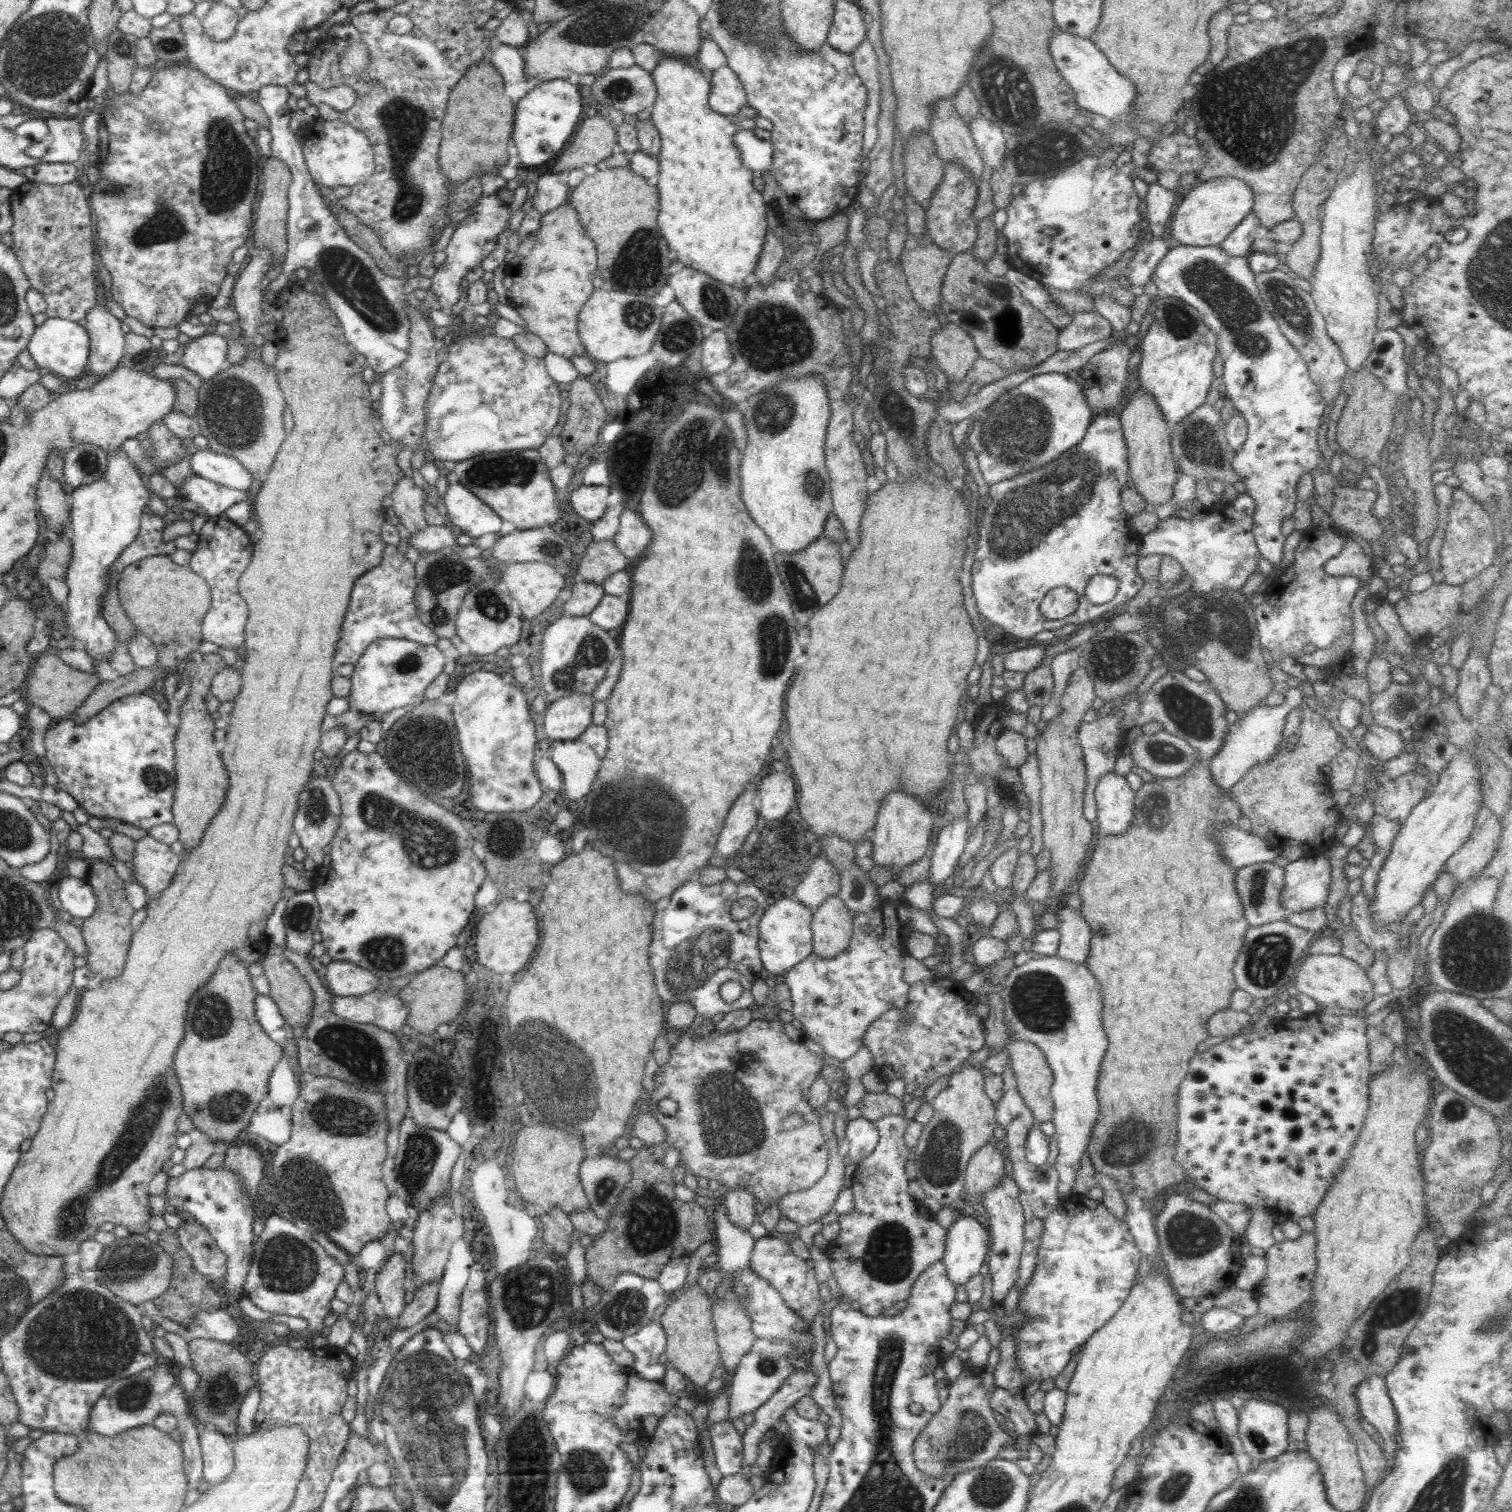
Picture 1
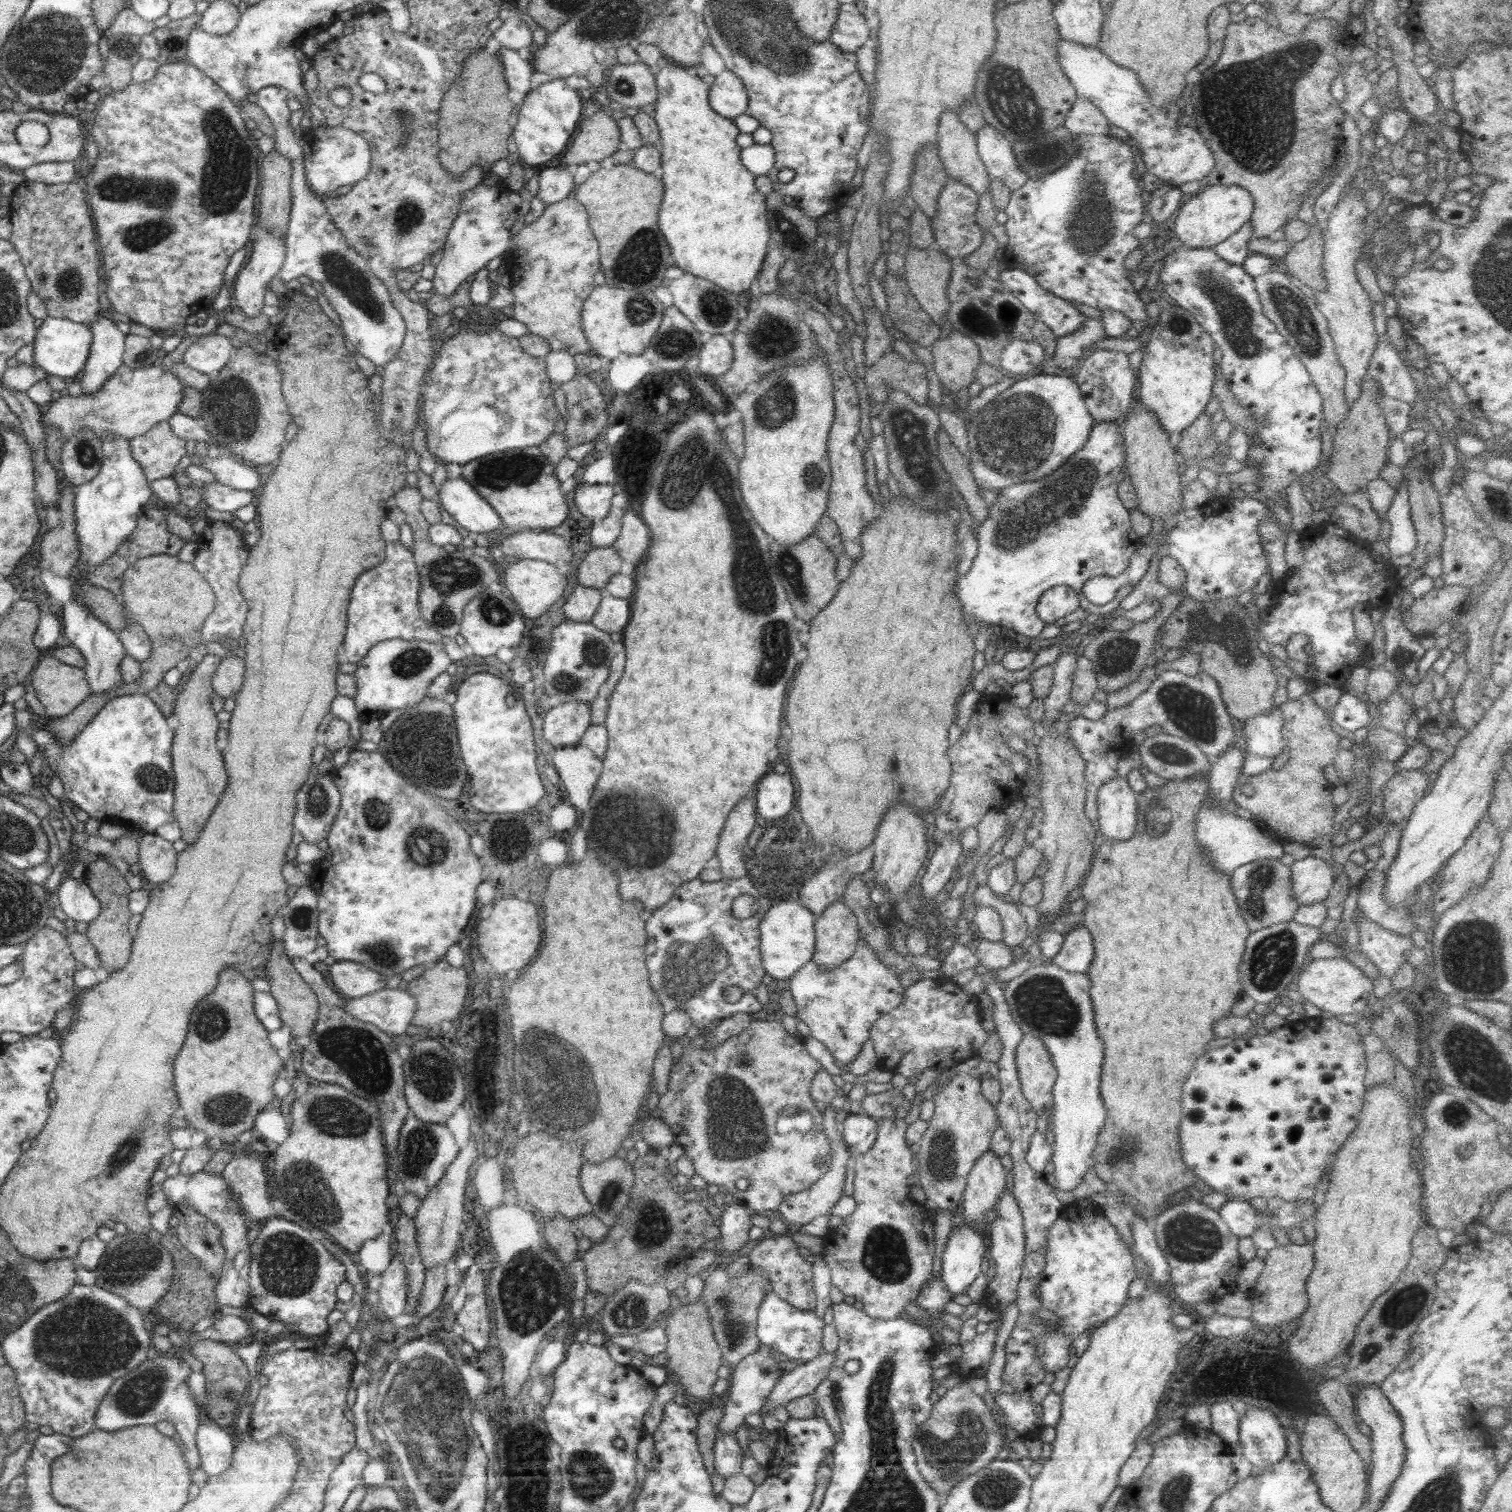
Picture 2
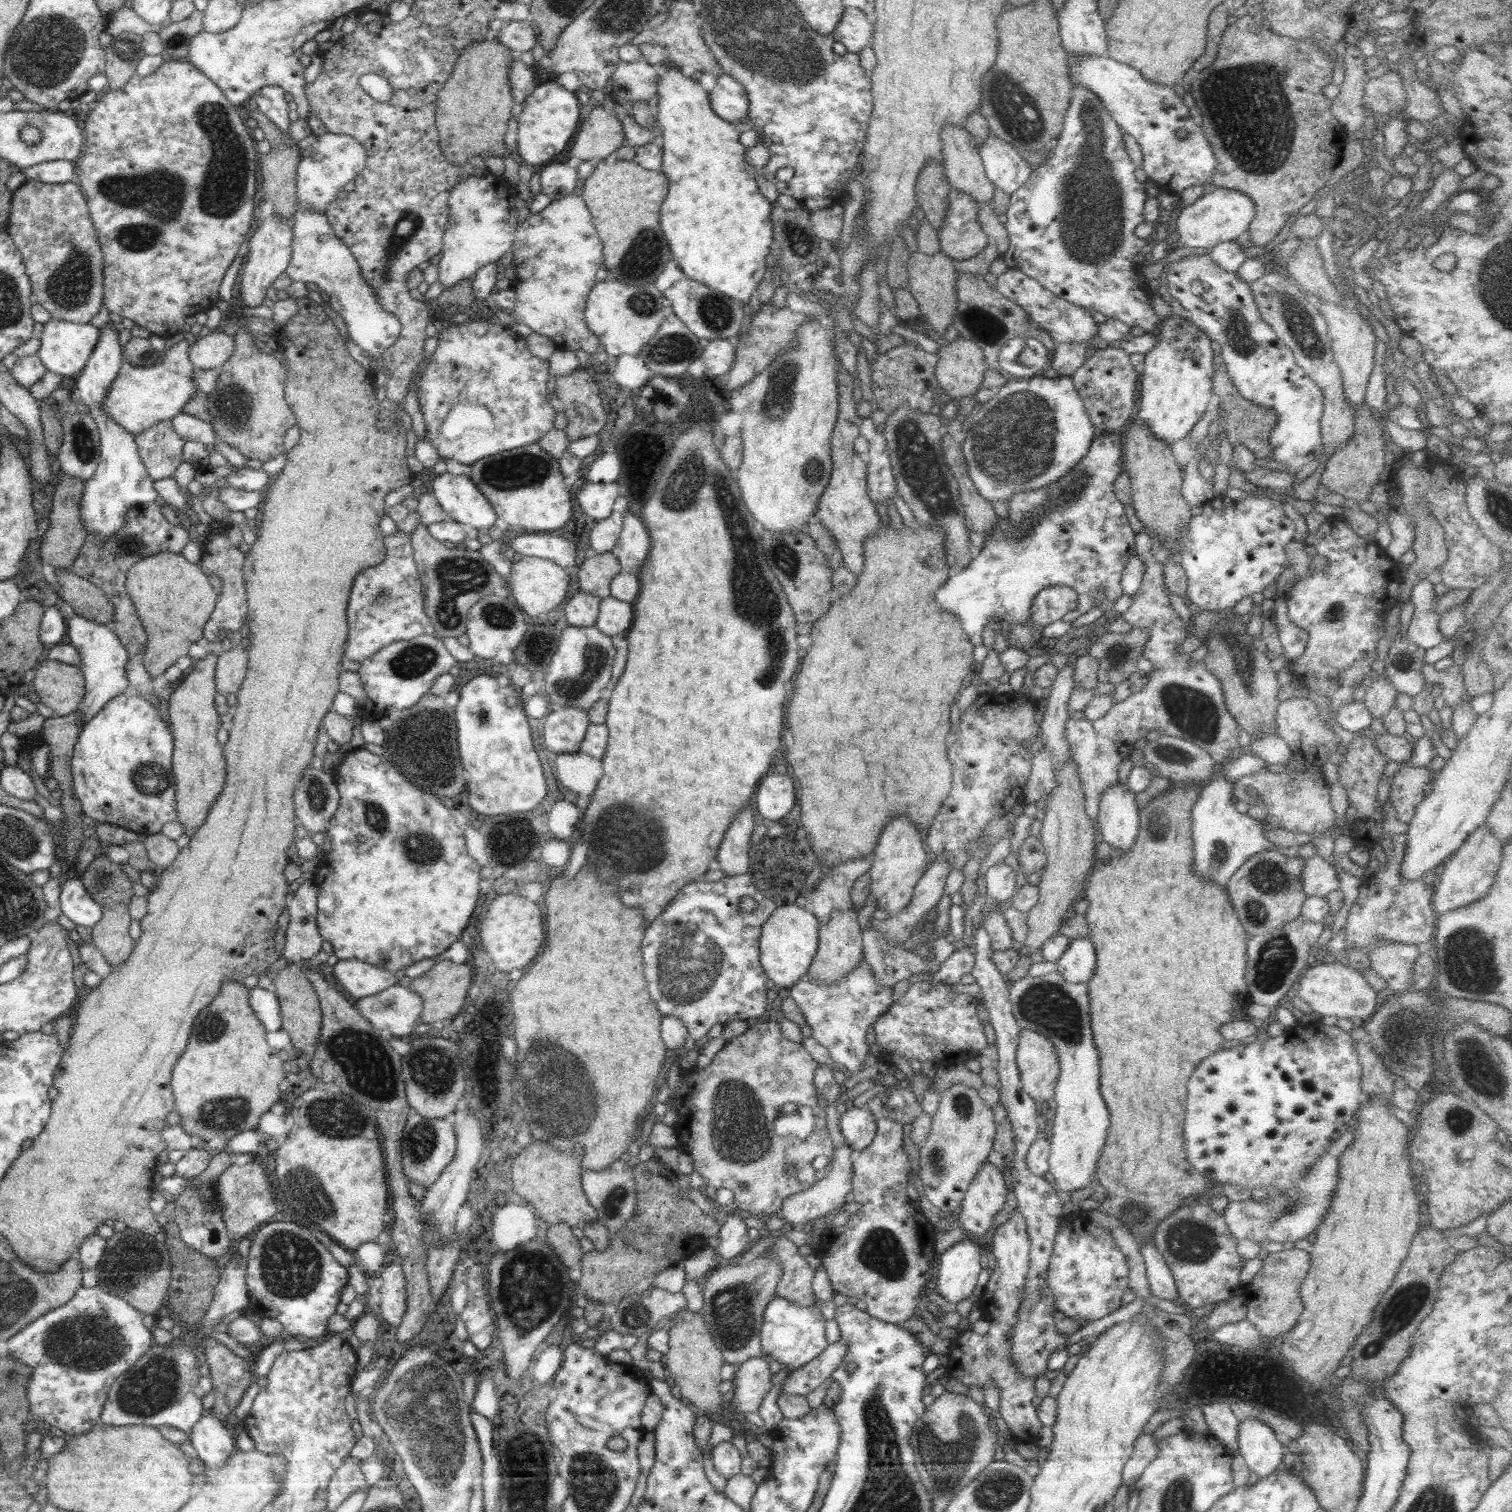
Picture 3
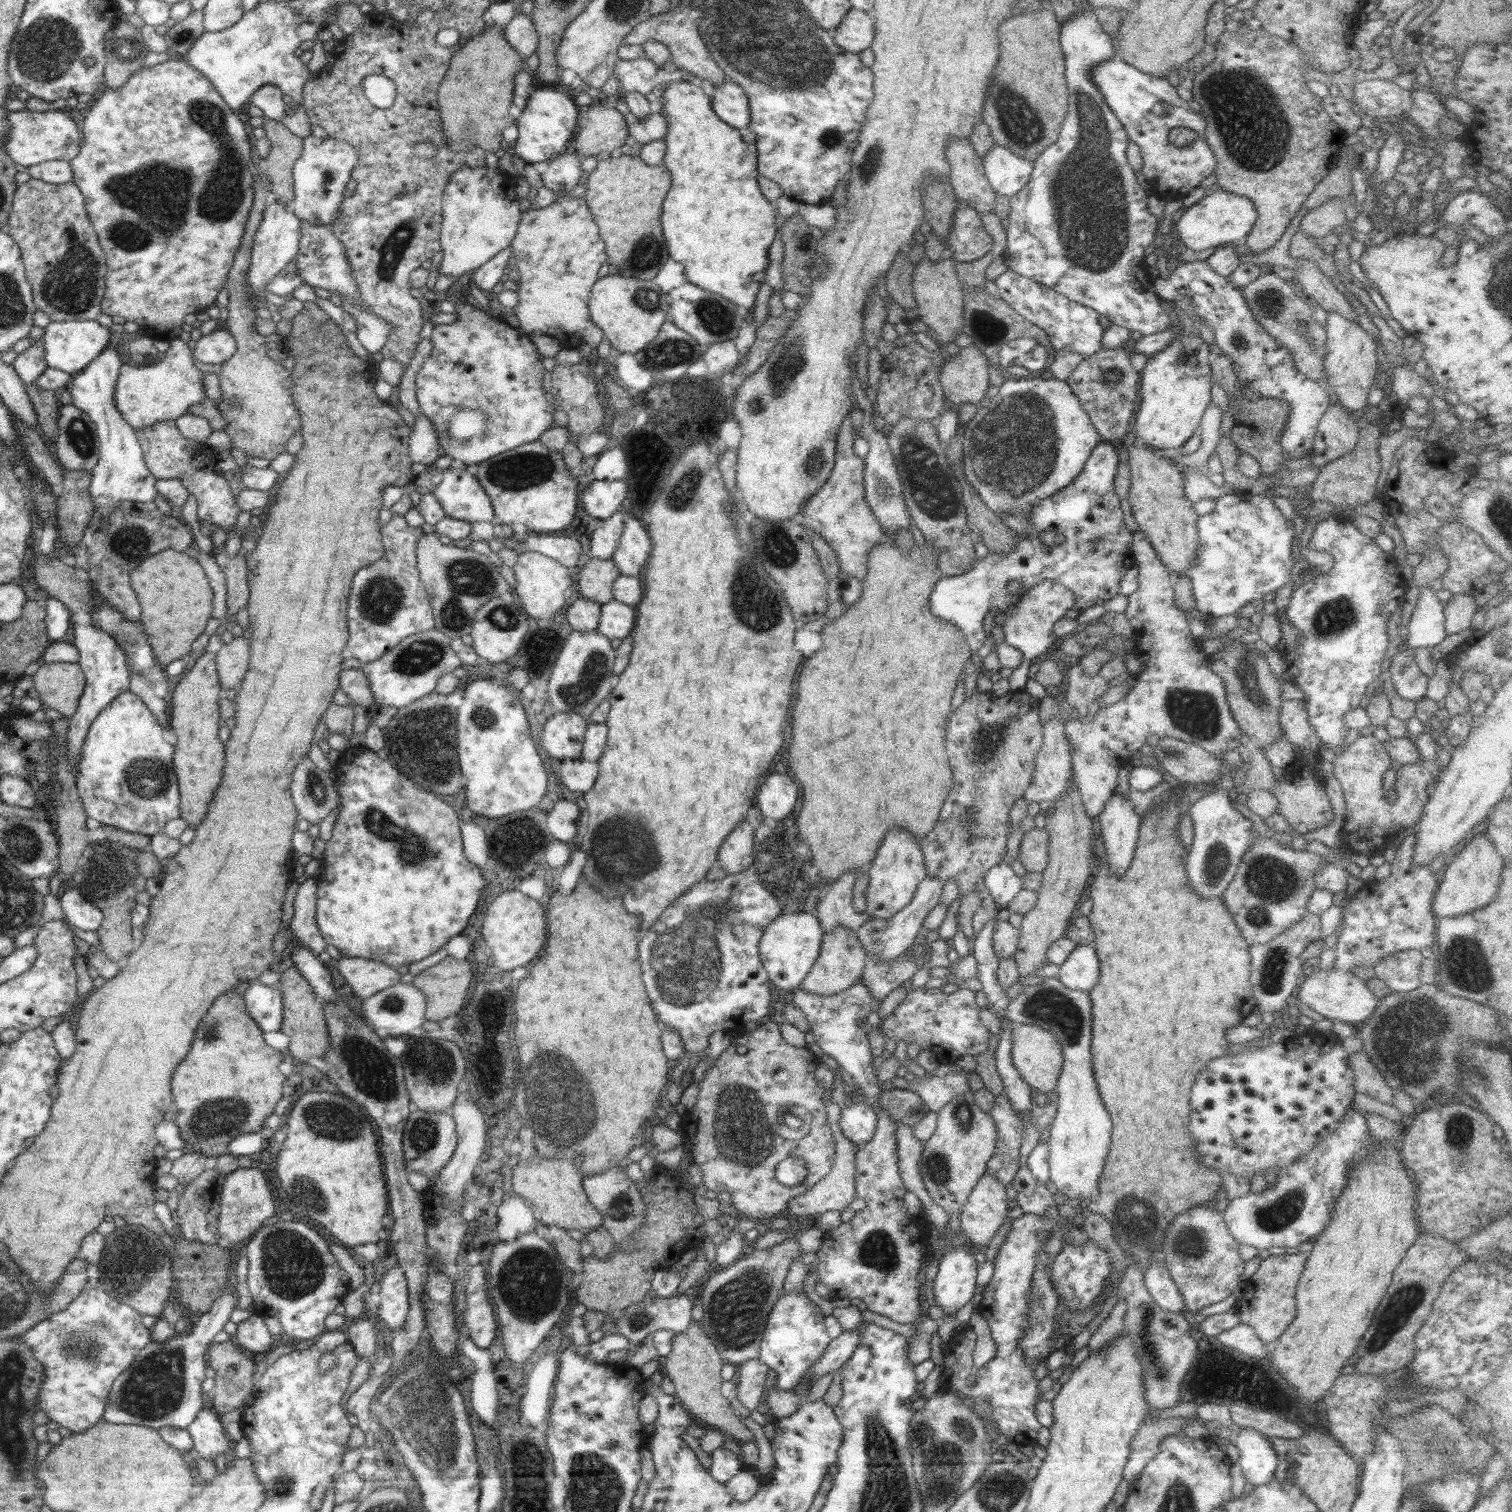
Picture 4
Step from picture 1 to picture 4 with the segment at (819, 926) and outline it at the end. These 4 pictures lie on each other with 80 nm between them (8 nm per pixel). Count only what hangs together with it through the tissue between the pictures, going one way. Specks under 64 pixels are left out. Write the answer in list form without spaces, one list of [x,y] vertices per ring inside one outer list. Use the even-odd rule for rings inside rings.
[[[837,926],[832,932],[823,934],[821,951],[817,956],[816,962],[808,971],[808,976],[804,978],[800,989],[820,996],[839,993],[844,989],[850,988],[850,986],[854,986],[856,982],[860,982],[866,961],[866,952],[855,932],[848,927]]]

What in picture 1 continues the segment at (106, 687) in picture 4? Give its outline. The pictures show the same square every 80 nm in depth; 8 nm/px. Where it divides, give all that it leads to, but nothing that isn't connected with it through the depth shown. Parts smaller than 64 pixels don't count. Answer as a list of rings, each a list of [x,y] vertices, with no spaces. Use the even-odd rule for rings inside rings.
[[[123,448],[108,456],[107,469],[101,480],[73,488],[68,496],[71,506],[68,532],[72,556],[65,576],[69,593],[62,615],[70,634],[69,640],[82,647],[93,658],[93,664],[96,658],[108,660],[120,644],[101,613],[103,596],[110,587],[105,576],[122,551],[136,538],[141,516],[148,509],[150,501],[149,490],[142,483],[142,475]]]

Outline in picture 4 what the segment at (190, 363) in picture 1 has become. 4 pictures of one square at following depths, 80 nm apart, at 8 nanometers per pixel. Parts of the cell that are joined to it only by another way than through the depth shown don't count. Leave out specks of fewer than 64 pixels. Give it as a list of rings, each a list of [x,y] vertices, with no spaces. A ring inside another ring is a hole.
[[[214,330],[197,340],[196,347],[192,350],[194,359],[206,365],[222,365],[236,352],[235,338],[228,330]]]

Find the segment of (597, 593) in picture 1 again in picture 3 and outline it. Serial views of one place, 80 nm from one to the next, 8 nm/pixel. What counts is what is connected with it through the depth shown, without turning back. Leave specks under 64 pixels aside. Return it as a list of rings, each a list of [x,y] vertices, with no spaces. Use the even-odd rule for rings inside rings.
[[[579,591],[564,606],[564,616],[570,626],[591,627],[599,613],[600,599],[589,592]]]

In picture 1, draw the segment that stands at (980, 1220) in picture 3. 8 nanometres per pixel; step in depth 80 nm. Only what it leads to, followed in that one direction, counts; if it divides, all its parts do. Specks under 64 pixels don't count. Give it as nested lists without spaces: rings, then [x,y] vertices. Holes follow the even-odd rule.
[[[996,1140],[986,1143],[971,1156],[966,1167],[965,1197],[968,1202],[981,1203],[981,1196],[994,1188],[1004,1175],[1004,1160]]]

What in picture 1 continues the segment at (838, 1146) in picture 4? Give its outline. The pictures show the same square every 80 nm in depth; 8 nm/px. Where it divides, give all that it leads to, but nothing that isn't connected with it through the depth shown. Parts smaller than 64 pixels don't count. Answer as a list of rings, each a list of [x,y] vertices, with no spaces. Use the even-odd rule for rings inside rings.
[[[828,1111],[823,1116],[820,1116],[820,1129],[829,1147],[829,1159],[824,1176],[819,1181],[816,1181],[816,1184],[813,1184],[810,1188],[804,1189],[803,1191],[787,1192],[777,1204],[781,1215],[786,1216],[786,1218],[789,1218],[792,1222],[797,1222],[802,1226],[802,1229],[808,1224],[821,1220],[824,1215],[828,1214],[830,1210],[833,1210],[832,1206],[834,1206],[834,1202],[836,1202],[838,1198],[838,1192],[840,1192],[844,1186],[845,1165],[849,1161],[849,1158],[848,1156],[842,1157],[838,1153],[838,1141],[834,1134],[834,1121],[837,1114],[838,1113]]]

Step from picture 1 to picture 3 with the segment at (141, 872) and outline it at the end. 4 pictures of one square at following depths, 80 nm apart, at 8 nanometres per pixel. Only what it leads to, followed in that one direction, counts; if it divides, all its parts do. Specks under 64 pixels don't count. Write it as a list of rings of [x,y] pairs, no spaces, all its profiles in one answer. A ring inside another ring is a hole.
[[[160,832],[147,835],[143,846],[146,848],[146,855],[148,855],[150,863],[152,863],[150,871],[156,877],[162,874],[166,867],[170,867],[170,864],[178,857],[181,850],[174,840]]]

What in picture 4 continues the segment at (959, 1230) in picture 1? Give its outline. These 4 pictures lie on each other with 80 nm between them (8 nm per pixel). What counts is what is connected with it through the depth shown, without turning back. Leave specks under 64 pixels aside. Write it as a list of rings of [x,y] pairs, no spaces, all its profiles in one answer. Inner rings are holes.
[[[965,1241],[956,1244],[939,1260],[933,1289],[936,1305],[942,1306],[945,1316],[956,1319],[956,1312],[972,1300],[978,1267],[973,1247]]]

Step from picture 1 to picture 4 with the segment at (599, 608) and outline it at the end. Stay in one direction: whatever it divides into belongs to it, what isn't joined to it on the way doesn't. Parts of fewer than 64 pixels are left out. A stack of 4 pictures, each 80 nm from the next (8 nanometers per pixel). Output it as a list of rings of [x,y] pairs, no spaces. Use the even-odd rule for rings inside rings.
[[[616,599],[601,606],[597,631],[608,640],[626,638],[635,628],[636,610]]]

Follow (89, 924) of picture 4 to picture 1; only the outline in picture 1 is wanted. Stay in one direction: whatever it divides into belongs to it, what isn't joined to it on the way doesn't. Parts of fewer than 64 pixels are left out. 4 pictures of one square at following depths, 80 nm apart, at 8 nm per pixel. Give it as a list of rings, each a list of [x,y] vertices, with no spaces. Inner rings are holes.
[[[68,876],[58,877],[56,887],[59,889],[59,897],[62,909],[74,918],[90,918],[96,914],[98,908],[96,895],[87,884],[87,880],[79,880]]]

